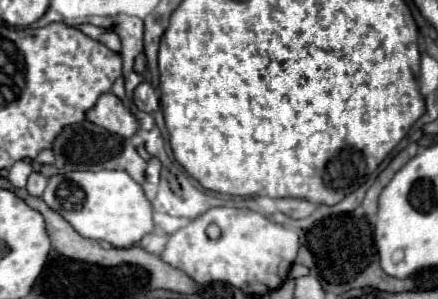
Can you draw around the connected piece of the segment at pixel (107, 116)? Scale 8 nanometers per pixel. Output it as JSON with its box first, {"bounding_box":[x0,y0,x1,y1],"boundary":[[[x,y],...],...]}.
{"bounding_box":[87,93,139,139],"boundary":[[[105,93],[99,97],[97,105],[87,113],[87,121],[125,139],[133,137],[139,129],[137,117],[113,93]]]}

